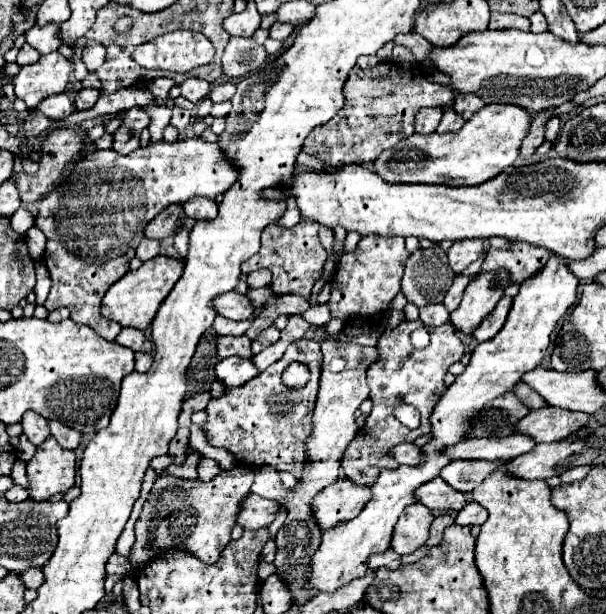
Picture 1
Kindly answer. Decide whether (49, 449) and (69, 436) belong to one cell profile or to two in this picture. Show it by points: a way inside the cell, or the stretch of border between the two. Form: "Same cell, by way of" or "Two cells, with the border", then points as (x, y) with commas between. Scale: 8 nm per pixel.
Two cells, with the border (50, 435), (56, 438), (60, 446), (63, 446), (68, 450), (74, 451)

